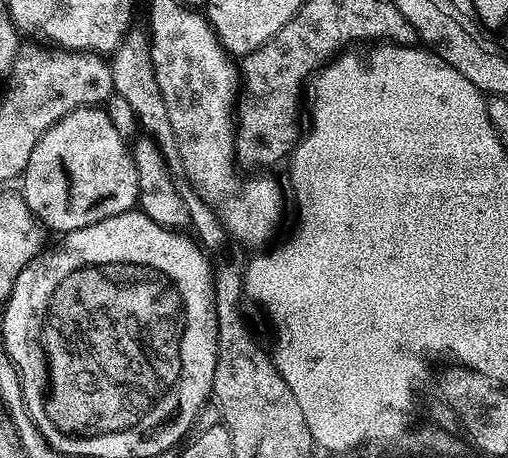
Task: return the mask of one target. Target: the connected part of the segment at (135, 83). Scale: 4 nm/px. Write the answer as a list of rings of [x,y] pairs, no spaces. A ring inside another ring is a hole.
[[[134,31],[124,37],[122,43],[112,53],[110,59],[111,73],[113,74],[114,93],[131,105],[136,114],[138,127],[146,133],[155,145],[161,150],[165,162],[174,173],[177,188],[187,188],[191,180],[183,171],[181,146],[177,142],[177,134],[173,134],[173,121],[169,118],[168,106],[165,104],[161,86],[157,83],[156,72],[152,66],[152,54],[148,35]]]

